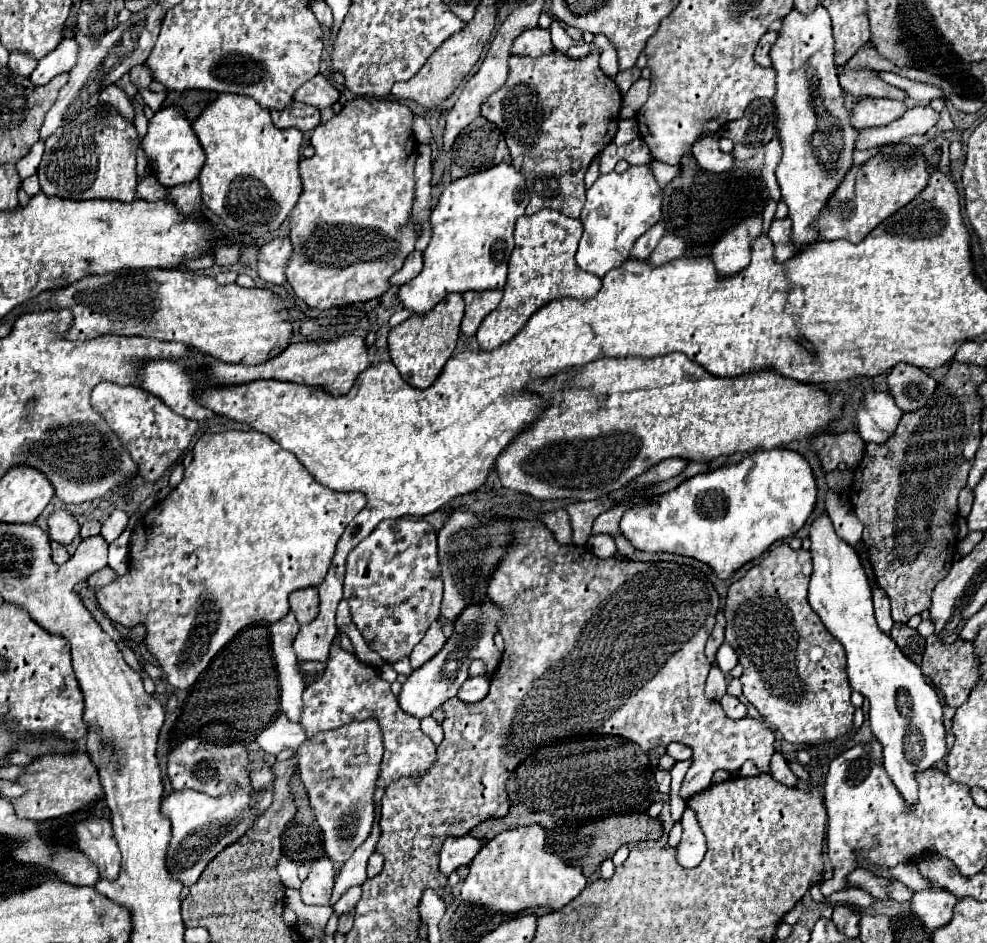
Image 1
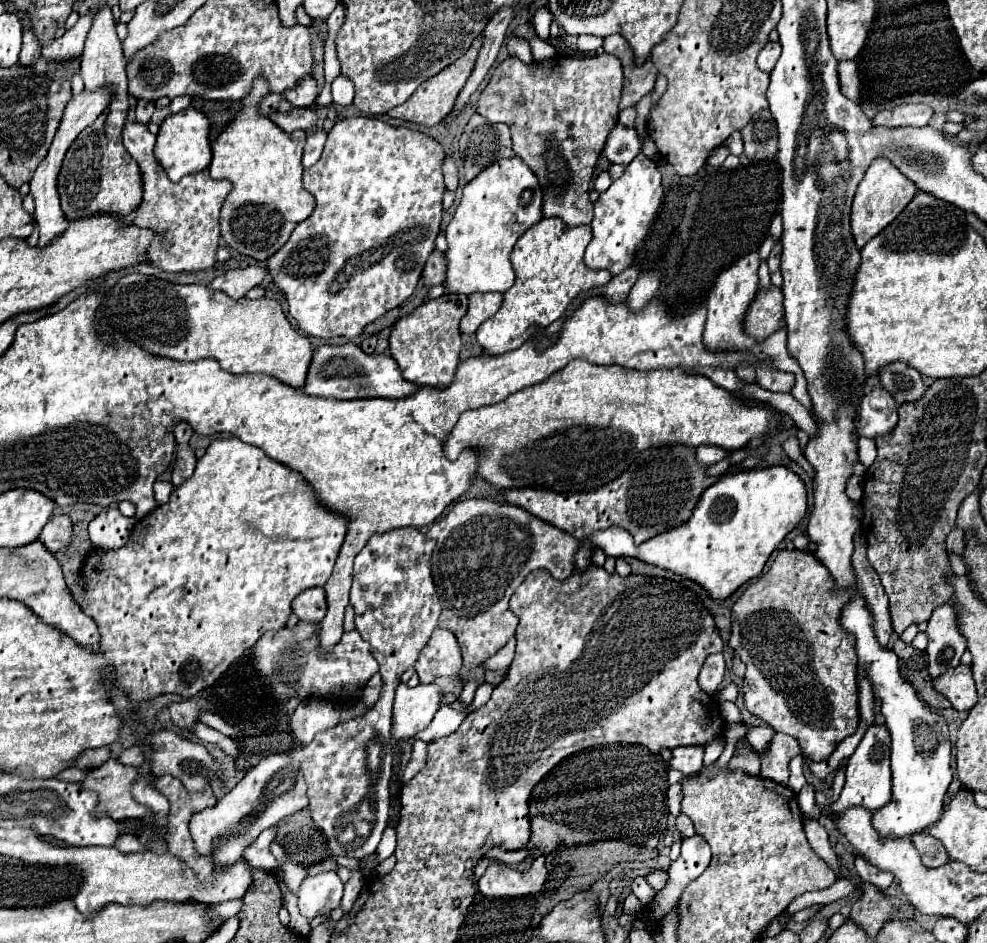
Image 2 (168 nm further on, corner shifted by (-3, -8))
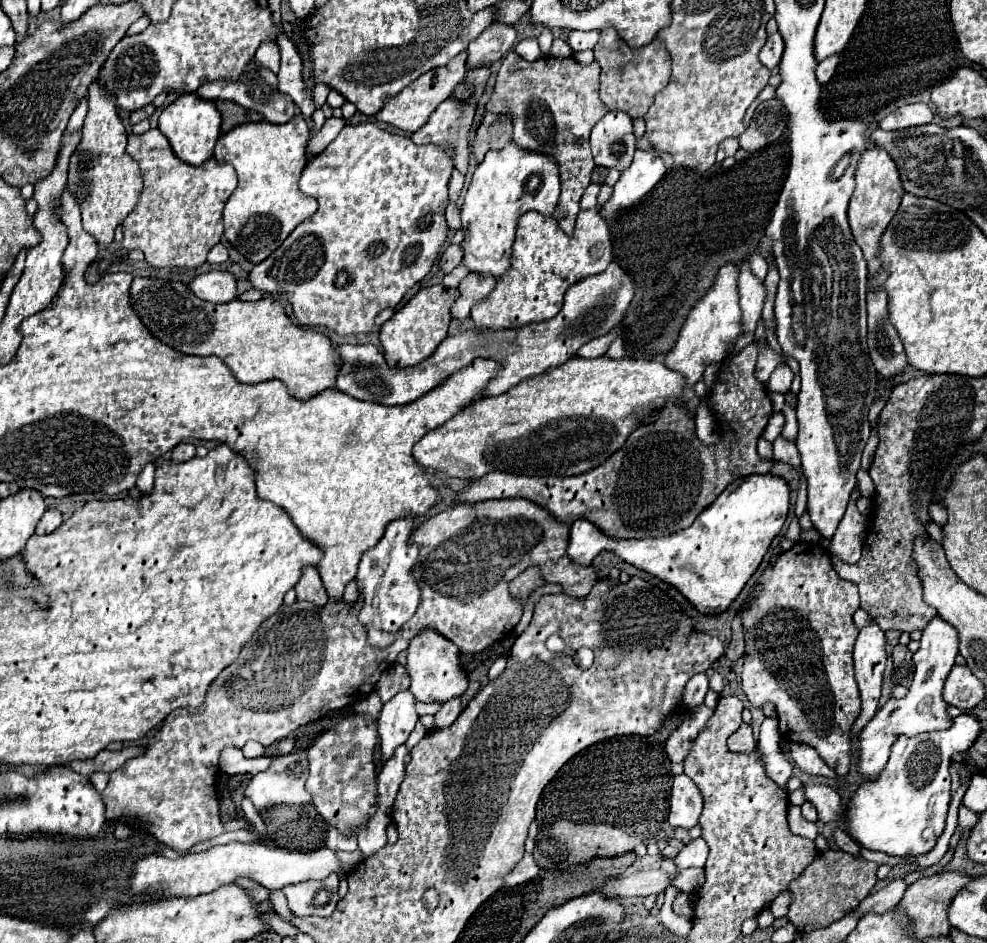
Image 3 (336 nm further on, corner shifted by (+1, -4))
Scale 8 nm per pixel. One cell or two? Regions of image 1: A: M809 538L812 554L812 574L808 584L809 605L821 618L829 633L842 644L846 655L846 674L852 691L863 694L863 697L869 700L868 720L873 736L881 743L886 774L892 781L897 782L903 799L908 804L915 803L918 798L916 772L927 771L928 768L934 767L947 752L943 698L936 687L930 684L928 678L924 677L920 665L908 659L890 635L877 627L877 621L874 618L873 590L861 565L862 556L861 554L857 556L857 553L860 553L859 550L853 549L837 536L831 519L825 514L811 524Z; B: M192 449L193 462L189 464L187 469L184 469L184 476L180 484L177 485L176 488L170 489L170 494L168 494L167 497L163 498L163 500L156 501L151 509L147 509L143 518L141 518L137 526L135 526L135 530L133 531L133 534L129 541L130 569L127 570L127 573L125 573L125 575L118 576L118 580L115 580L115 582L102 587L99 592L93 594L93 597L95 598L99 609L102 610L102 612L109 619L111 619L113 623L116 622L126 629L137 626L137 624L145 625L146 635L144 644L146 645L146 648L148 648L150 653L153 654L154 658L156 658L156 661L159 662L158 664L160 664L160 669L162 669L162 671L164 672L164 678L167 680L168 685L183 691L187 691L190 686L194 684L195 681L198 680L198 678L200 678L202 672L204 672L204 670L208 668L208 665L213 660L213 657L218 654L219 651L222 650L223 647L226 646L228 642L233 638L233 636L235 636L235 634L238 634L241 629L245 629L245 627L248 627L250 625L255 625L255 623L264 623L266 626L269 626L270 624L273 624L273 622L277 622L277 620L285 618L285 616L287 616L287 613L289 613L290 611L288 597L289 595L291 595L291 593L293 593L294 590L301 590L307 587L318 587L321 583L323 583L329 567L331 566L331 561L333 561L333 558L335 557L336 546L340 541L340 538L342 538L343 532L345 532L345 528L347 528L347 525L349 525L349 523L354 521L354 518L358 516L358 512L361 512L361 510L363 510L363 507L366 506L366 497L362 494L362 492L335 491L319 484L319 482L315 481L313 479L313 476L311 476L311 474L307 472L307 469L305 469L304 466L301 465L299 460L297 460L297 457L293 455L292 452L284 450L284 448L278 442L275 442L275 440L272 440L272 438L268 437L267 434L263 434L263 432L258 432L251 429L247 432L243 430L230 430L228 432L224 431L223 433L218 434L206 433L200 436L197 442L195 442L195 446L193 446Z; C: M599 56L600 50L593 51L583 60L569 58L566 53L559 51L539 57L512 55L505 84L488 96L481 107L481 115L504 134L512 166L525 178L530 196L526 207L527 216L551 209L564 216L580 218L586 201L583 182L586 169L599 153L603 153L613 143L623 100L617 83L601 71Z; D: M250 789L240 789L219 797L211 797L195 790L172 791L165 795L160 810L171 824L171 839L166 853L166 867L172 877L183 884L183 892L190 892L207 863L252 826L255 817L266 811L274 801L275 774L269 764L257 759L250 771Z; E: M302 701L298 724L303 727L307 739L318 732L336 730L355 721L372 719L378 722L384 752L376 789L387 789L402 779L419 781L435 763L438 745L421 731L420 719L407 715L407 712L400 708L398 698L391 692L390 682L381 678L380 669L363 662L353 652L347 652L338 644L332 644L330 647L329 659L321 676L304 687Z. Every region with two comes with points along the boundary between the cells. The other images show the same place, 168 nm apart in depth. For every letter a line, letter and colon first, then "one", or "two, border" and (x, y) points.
A: one
B: one
C: one
D: one
E: one

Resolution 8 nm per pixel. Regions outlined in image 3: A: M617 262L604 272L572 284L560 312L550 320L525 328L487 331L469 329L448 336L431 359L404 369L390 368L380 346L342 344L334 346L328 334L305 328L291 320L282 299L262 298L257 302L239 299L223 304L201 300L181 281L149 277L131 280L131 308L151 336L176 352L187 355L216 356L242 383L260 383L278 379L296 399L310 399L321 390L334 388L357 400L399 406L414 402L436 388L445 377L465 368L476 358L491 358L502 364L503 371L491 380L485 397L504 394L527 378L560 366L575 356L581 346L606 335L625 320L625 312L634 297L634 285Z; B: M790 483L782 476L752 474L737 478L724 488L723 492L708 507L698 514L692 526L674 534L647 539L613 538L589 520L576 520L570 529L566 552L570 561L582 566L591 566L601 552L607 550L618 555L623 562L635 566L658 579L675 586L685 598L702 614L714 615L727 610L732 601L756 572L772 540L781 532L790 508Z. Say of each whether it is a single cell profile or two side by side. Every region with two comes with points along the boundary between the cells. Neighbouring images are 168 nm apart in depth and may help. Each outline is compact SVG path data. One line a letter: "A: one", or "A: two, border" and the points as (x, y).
A: two, border (334, 346), (334, 352), (340, 361), (335, 375), (334, 387)
B: one

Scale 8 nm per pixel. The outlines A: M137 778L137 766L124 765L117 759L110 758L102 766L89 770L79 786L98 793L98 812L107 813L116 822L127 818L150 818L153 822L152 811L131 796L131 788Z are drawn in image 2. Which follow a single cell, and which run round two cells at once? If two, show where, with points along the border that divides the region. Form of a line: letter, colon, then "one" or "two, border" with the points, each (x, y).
A: one

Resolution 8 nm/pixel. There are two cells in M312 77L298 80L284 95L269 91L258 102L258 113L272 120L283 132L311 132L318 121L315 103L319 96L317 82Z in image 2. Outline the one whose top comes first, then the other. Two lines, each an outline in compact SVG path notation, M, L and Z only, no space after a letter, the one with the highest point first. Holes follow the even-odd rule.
M312 75L305 76L305 79L298 80L296 85L284 92L286 100L297 108L316 108L315 103L319 96L316 80Z
M269 91L258 102L258 113L263 114L279 126L283 132L298 130L311 132L317 124L317 108L297 108L283 94Z

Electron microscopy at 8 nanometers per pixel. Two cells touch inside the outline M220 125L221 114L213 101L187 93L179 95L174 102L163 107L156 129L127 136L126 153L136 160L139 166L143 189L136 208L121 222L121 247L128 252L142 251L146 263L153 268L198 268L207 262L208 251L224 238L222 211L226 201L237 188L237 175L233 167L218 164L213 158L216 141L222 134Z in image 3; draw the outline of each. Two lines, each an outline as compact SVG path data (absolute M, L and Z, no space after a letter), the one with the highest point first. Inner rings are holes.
M194 93L179 95L179 98L166 104L158 118L160 132L166 136L176 158L188 165L200 166L213 157L216 141L221 135L221 114L213 101L204 100Z
M158 128L150 129L140 135L129 134L126 153L136 160L139 166L143 189L136 208L121 222L123 231L121 247L126 248L128 252L142 251L146 263L153 268L195 269L205 264L208 251L224 238L222 211L226 201L237 188L237 175L234 168L228 164L218 164L213 157L200 166L182 162L173 154L168 139Z

